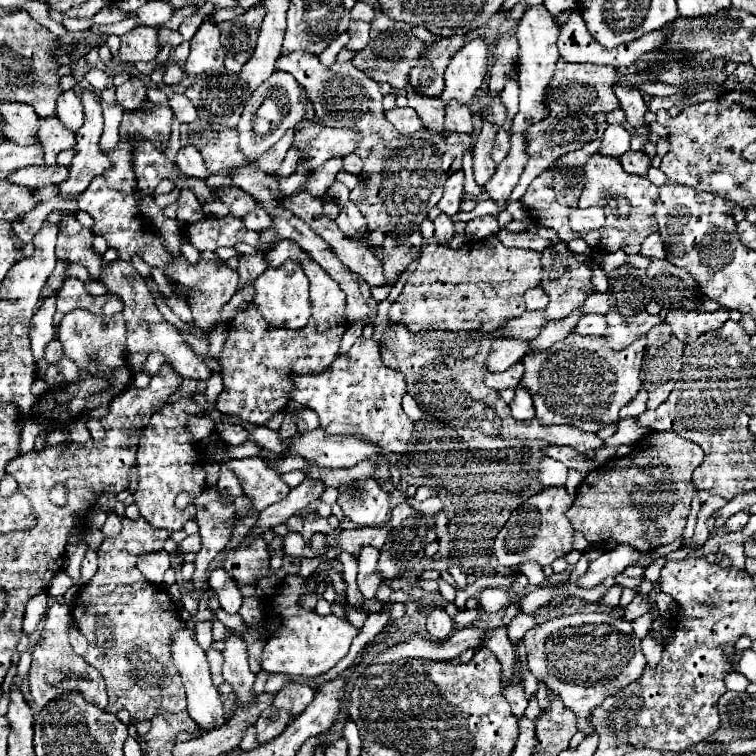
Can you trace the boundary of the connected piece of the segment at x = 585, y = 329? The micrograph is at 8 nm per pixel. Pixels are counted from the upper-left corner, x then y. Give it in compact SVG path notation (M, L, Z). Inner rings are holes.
M587 314L587 316L583 316L583 318L579 320L575 332L579 332L579 334L603 336L603 334L605 334L605 326L607 326L605 316L601 316L601 314Z

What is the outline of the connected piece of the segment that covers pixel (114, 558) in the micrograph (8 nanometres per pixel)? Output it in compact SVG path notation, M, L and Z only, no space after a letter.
M123 516L121 524L123 524L121 532L117 536L107 538L97 548L97 572L91 582L77 592L71 614L77 630L89 642L89 650L85 652L83 658L91 666L95 666L105 678L107 694L109 694L109 704L105 710L113 714L119 710L127 710L131 714L131 724L137 728L141 736L145 736L149 732L149 722L155 714L181 712L187 708L185 686L175 664L171 662L171 652L169 652L169 634L181 628L183 620L179 612L175 612L175 604L169 598L169 594L161 586L145 580L143 574L137 570L137 556L145 552L163 550L163 544L169 538L169 532L163 528L149 526L149 522L145 522L145 518L141 516L137 520Z

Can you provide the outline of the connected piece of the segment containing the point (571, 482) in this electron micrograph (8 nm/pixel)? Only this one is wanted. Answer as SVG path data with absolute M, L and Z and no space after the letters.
M570 470L567 483L565 485L569 494L575 495L577 493L579 484L581 484L581 482L583 482L584 479L585 476L580 472L577 472L575 470Z

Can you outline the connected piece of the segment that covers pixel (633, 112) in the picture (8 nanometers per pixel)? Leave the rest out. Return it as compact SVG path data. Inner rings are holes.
M613 84L613 90L615 90L615 96L617 96L619 102L621 102L621 108L623 108L625 114L627 114L625 124L627 124L629 128L633 128L633 132L635 132L637 128L647 126L647 122L645 122L647 106L645 106L645 102L643 102L641 92L639 92L639 90L623 88L623 86L619 86L619 84L617 84L617 86Z

